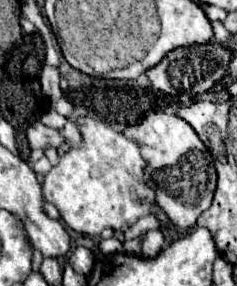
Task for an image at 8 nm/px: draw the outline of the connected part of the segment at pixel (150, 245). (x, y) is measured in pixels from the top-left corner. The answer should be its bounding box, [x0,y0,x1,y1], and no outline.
[141,229,163,257]

